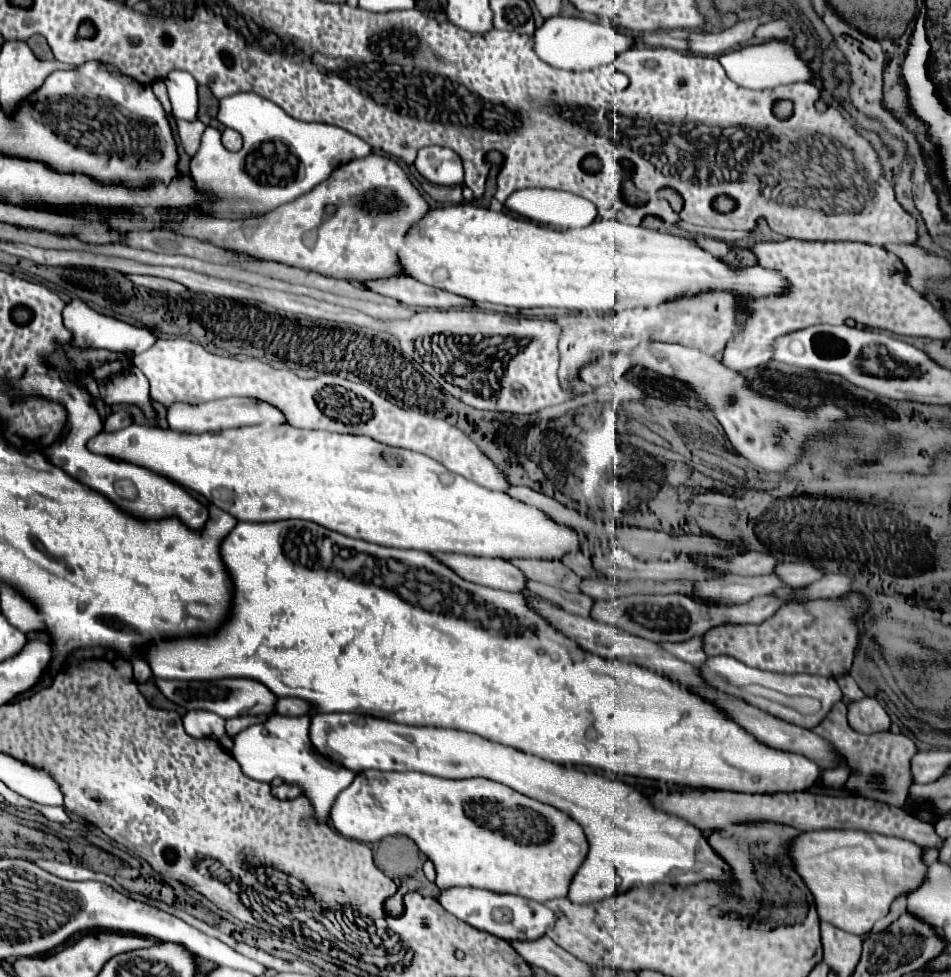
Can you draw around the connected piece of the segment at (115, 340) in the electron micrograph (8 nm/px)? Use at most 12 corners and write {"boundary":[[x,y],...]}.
{"boundary":[[78,298],[64,308],[78,346],[128,357],[158,340],[152,330],[92,310]]}

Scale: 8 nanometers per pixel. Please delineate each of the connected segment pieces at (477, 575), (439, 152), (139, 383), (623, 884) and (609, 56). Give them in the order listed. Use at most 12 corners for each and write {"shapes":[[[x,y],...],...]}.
{"shapes":[[[434,556],[468,582],[510,592],[526,576],[510,562]],[[422,148],[414,166],[432,184],[464,182],[450,148]],[[136,366],[98,384],[106,404],[134,404],[156,420],[148,380]],[[312,716],[352,772],[484,776],[580,820],[570,884],[636,886],[734,884],[696,826],[622,780],[468,732]],[[574,16],[534,30],[554,68],[596,70],[634,46],[630,34]]]}

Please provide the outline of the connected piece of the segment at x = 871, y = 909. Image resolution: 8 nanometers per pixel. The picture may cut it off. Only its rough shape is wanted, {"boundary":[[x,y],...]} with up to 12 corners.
{"boundary":[[802,832],[794,872],[856,936],[928,872],[918,844]]}

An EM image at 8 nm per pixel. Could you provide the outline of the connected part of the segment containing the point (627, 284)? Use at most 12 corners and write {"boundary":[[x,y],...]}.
{"boundary":[[432,208],[398,254],[474,302],[622,312],[770,298],[686,236]]}

